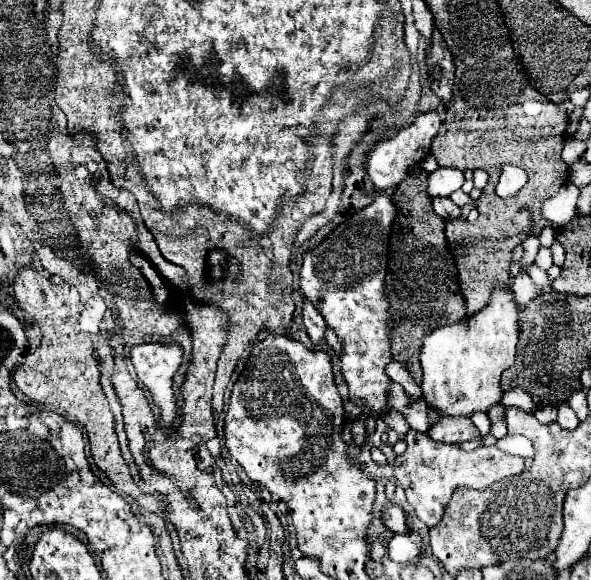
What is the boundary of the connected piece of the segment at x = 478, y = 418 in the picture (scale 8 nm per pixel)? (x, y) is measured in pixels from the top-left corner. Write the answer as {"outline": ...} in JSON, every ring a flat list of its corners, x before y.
{"outline":[[475,411,475,413,471,415,471,421,475,423,475,427,479,429,479,433,481,433,481,435,487,435,487,433,489,433,489,419,487,419,487,415,485,415,485,413]]}

